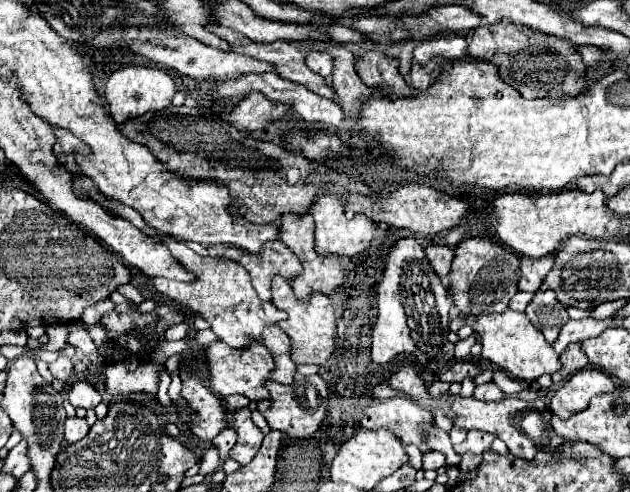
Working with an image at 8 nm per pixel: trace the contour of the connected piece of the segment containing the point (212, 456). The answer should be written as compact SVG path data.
M209 447L209 451L205 453L205 457L201 459L201 469L199 469L199 471L201 471L203 475L211 475L211 473L217 471L219 463L221 463L221 459L219 459L219 449L217 449L217 447Z

